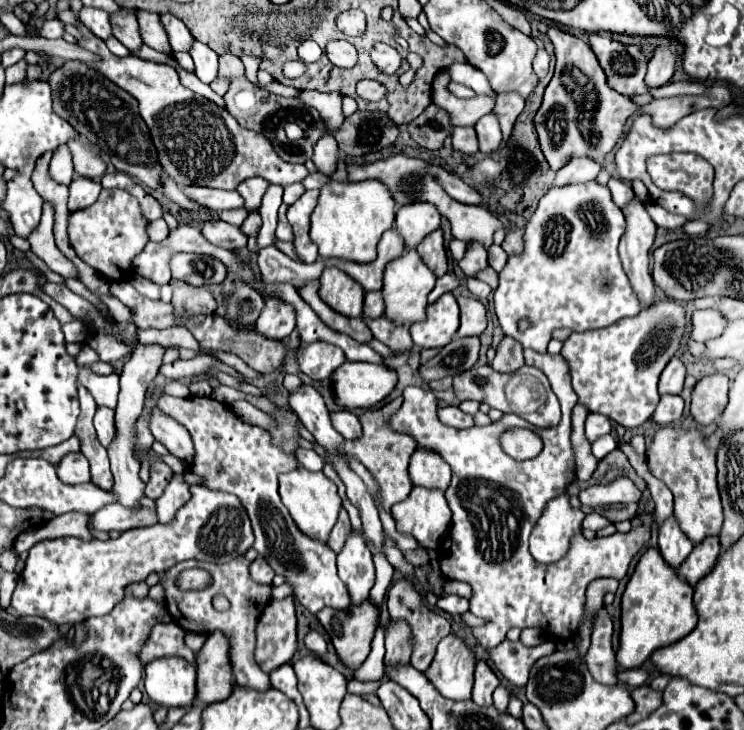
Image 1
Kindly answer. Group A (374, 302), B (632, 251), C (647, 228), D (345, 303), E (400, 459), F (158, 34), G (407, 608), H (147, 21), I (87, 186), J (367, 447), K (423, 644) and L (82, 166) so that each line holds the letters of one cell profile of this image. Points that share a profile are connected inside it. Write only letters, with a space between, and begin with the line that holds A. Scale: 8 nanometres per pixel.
A
B C
D
E J
F H
G K
I
L

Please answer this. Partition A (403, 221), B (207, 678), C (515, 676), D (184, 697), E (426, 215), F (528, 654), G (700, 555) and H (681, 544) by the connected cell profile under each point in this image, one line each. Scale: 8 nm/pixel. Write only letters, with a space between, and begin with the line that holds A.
A E
B
C F
D
G
H

